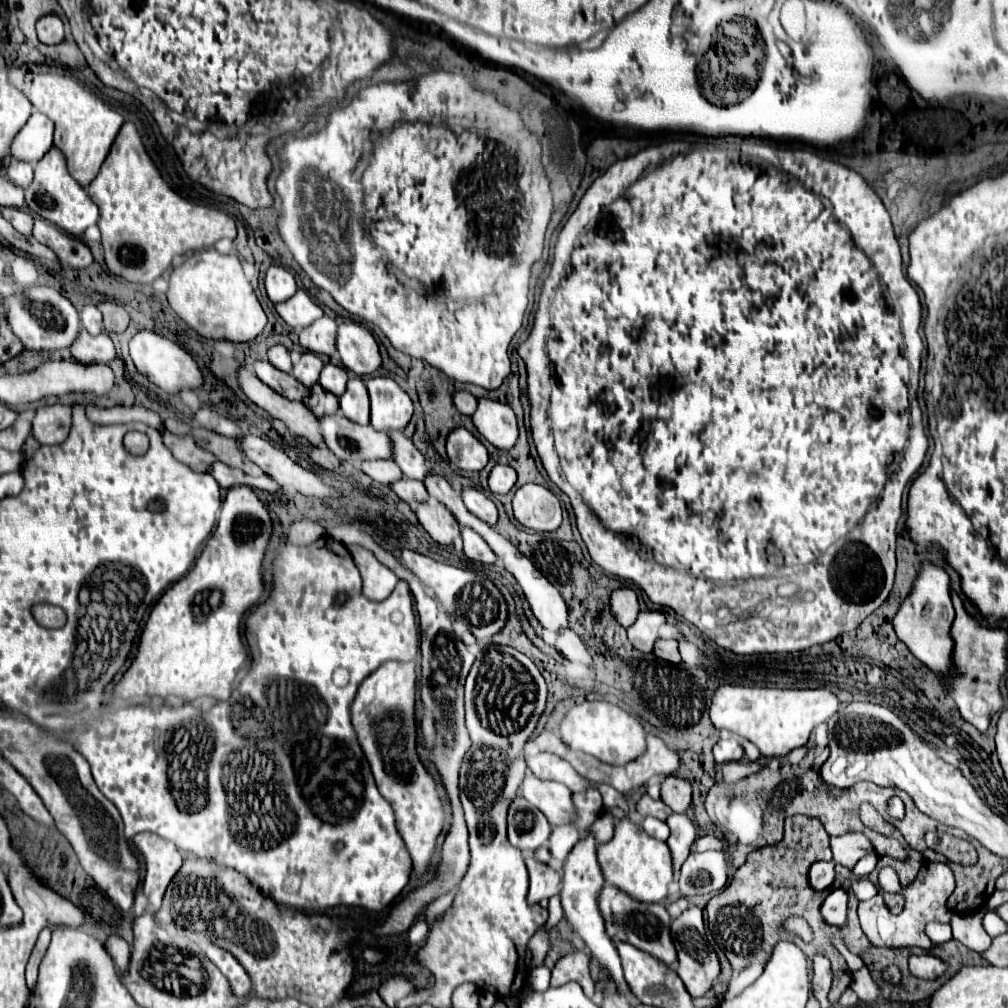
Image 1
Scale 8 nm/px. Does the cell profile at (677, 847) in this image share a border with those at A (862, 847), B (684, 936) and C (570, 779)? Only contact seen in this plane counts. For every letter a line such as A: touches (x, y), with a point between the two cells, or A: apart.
A: apart
B: apart
C: apart

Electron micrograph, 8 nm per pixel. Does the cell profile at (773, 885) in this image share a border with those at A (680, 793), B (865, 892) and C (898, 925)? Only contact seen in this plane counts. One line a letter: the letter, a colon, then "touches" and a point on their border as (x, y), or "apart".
A: apart
B: touches (854, 892)
C: touches (861, 926)

